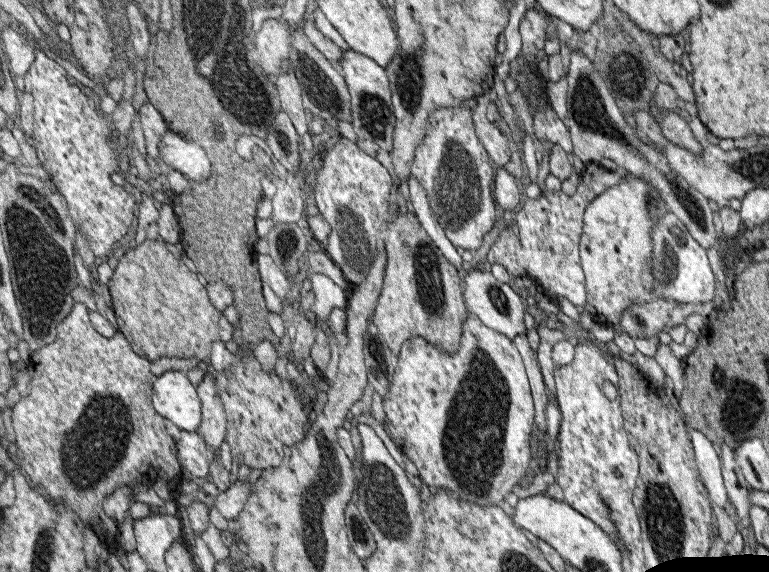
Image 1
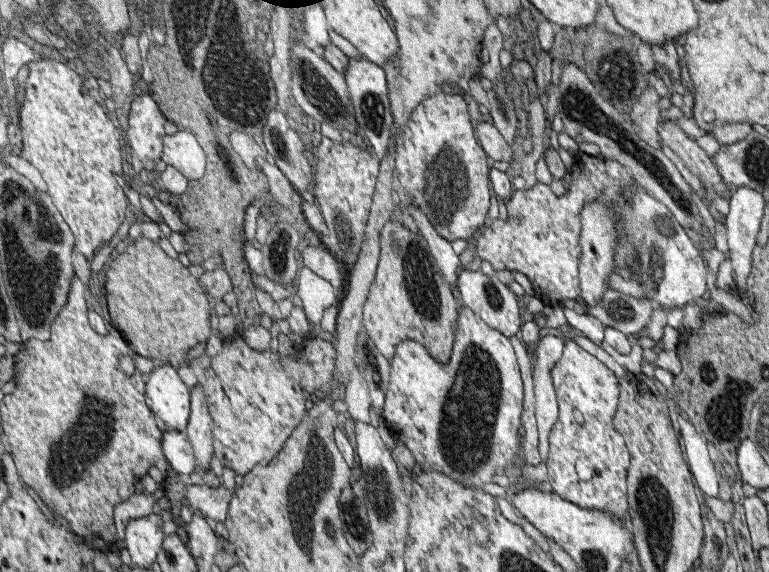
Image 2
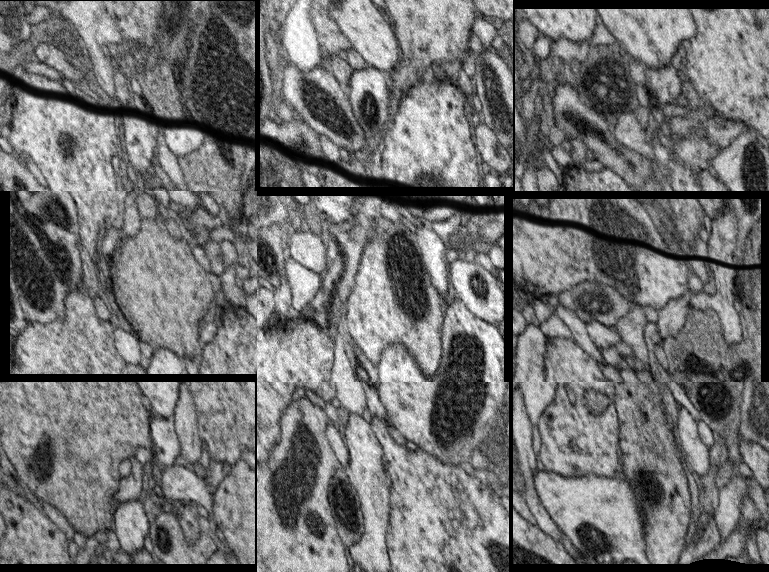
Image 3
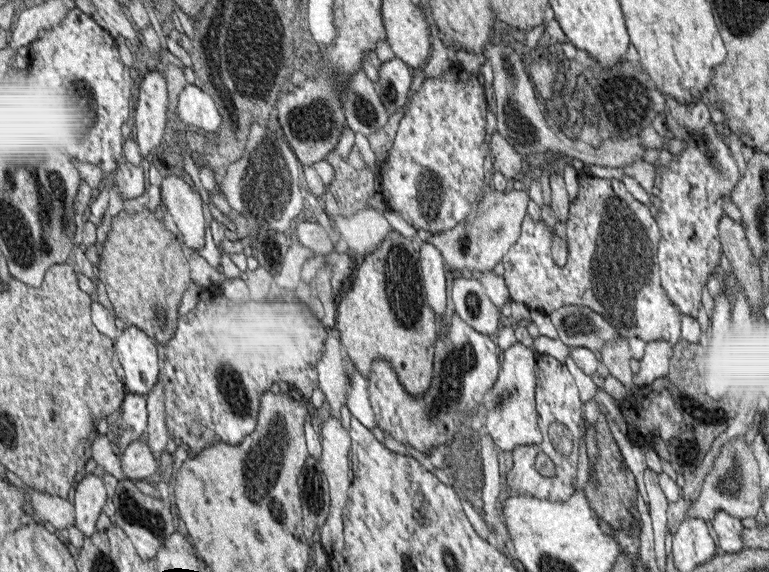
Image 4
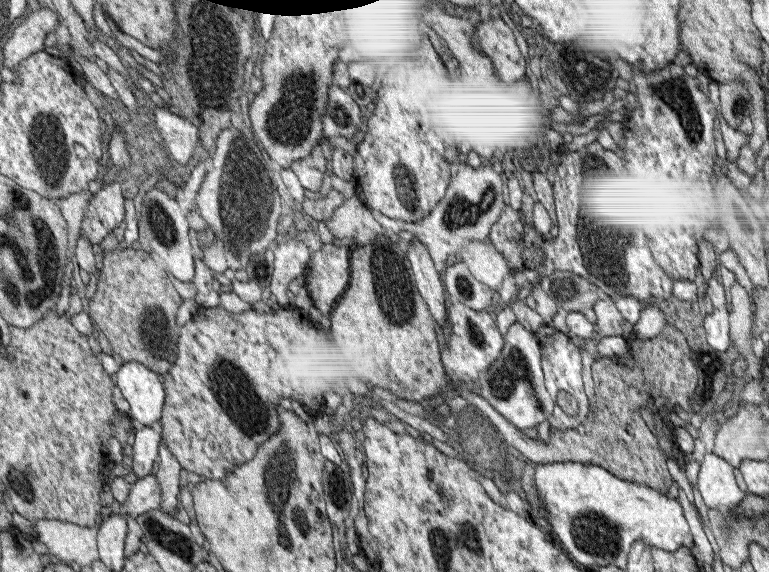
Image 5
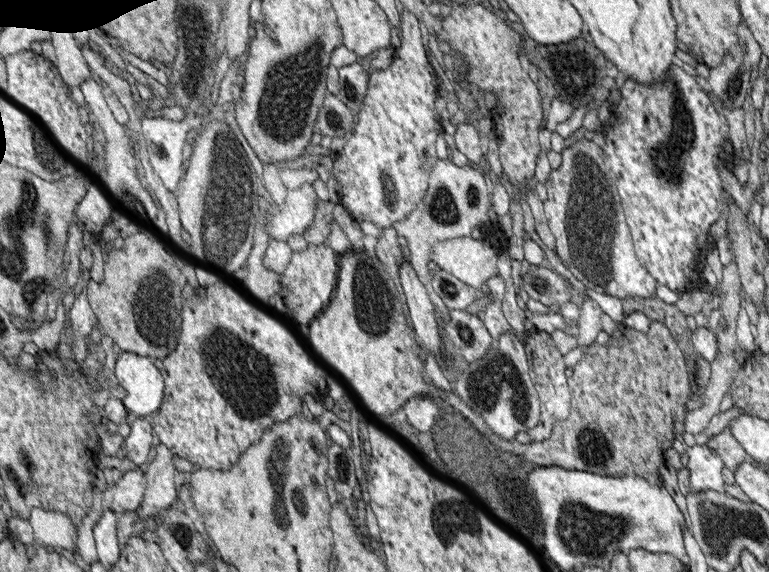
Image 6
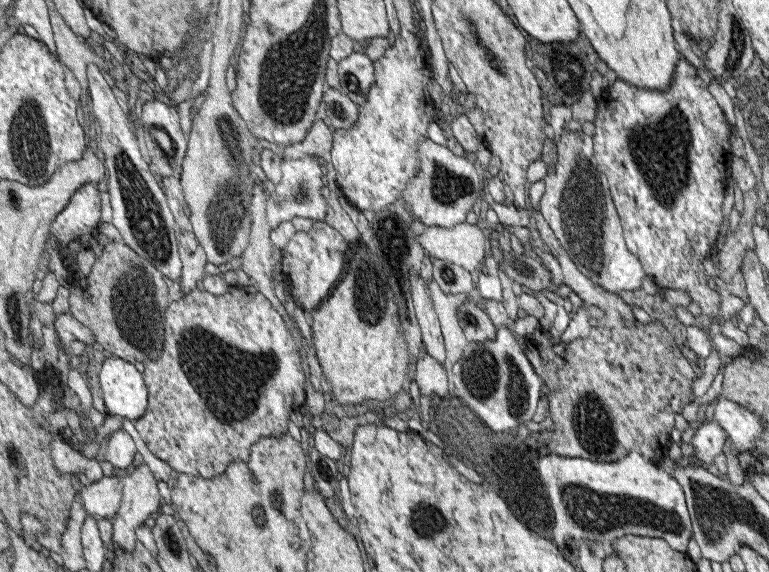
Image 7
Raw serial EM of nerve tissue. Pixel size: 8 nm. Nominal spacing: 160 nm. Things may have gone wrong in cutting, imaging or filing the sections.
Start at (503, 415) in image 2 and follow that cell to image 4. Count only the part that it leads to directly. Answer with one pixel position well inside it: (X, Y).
(466, 367)

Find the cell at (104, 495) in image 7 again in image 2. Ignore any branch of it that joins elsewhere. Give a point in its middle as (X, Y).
(214, 503)

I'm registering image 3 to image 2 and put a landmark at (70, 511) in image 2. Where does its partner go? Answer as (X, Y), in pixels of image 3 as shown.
(69, 499)

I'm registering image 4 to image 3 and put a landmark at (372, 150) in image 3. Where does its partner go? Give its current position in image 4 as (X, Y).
(393, 141)

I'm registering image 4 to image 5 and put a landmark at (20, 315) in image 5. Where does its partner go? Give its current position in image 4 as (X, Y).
(20, 263)

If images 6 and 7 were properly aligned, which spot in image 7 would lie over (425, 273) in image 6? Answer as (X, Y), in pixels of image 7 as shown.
(432, 265)

